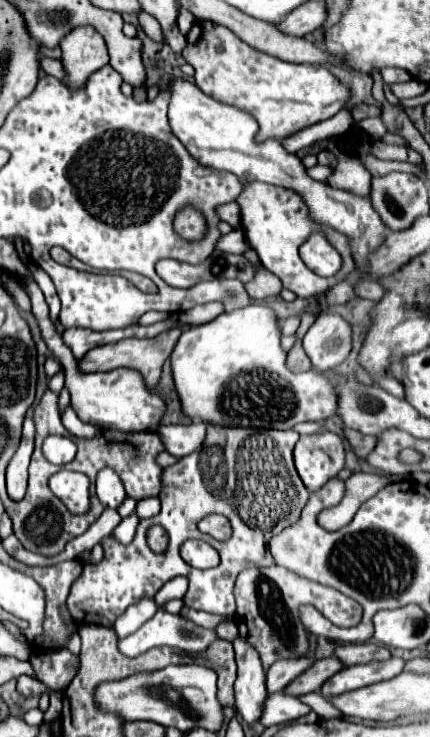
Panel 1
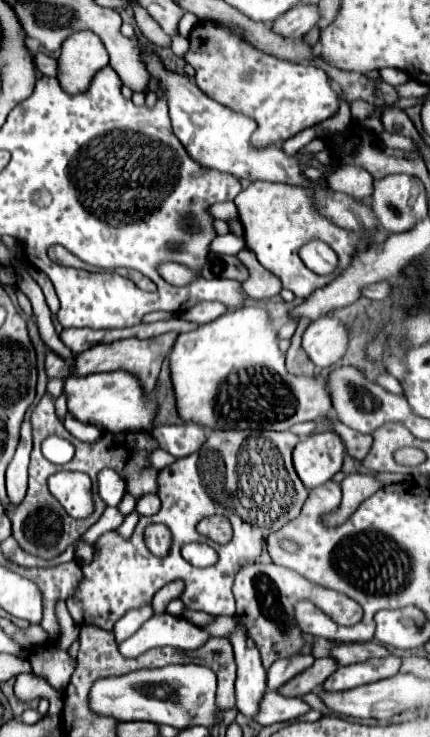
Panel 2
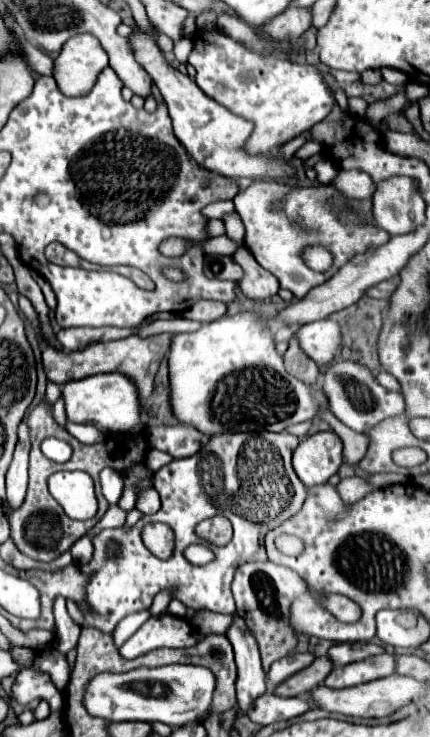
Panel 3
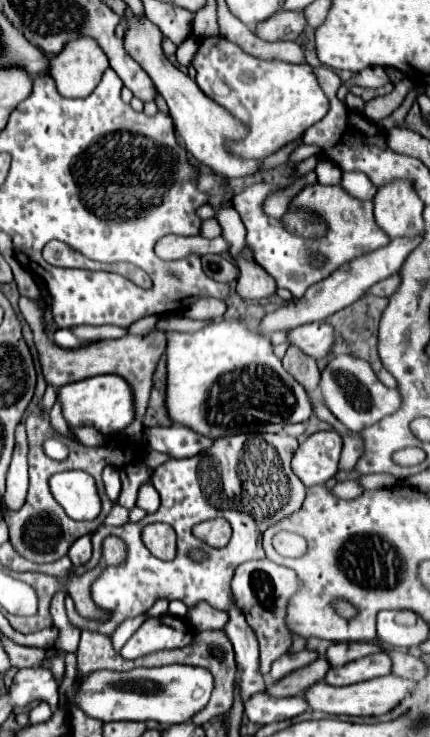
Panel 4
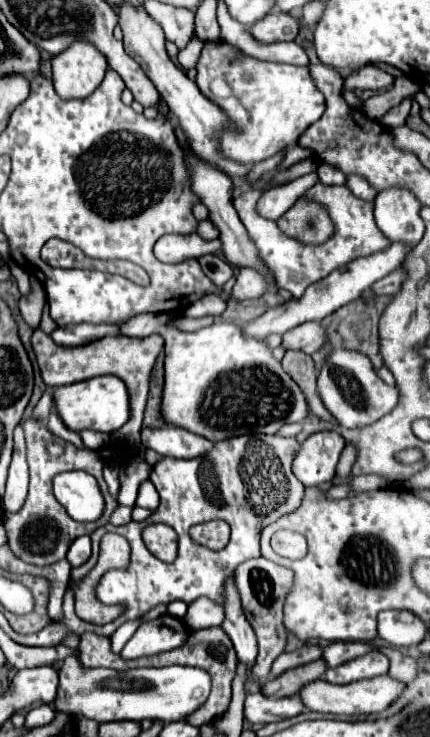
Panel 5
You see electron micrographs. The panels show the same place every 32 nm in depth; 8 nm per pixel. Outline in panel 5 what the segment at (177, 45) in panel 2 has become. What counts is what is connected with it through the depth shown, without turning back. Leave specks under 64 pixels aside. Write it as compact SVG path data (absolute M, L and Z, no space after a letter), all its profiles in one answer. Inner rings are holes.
M200 38L192 40L192 44L188 44L188 48L180 50L180 54L178 54L178 62L180 62L180 66L186 68L186 70L196 68L196 62L198 62L198 58L200 58L202 48L204 48L204 42L202 42Z

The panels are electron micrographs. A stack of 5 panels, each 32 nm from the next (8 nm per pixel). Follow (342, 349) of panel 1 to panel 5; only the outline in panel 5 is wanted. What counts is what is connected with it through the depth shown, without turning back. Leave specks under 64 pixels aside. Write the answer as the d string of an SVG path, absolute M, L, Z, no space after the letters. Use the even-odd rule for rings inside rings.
M304 322L282 334L284 350L300 350L304 354L314 354L326 344L326 330L318 322Z

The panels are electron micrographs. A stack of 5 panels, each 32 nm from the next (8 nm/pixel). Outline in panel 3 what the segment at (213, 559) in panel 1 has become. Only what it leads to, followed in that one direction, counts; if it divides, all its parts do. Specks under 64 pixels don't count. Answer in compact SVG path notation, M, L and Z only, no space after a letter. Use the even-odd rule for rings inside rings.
M188 546L186 552L184 552L184 556L186 556L192 564L206 564L206 562L210 562L210 560L214 558L212 552L210 552L206 546Z

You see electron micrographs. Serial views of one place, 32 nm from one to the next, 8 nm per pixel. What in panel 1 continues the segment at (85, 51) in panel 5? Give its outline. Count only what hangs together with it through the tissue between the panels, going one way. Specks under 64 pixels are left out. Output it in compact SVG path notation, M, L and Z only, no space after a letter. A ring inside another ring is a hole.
M74 28L62 42L62 68L64 84L68 88L80 88L88 82L88 76L108 64L108 48L102 36L94 28Z

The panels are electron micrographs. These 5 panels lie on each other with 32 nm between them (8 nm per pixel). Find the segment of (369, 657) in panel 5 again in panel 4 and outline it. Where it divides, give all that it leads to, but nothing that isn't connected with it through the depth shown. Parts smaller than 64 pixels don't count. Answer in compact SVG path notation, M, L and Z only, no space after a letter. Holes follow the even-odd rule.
M376 652L372 656L364 656L360 660L348 662L340 668L330 668L326 674L326 682L332 686L348 686L362 680L378 678L390 674L392 660L384 652Z

